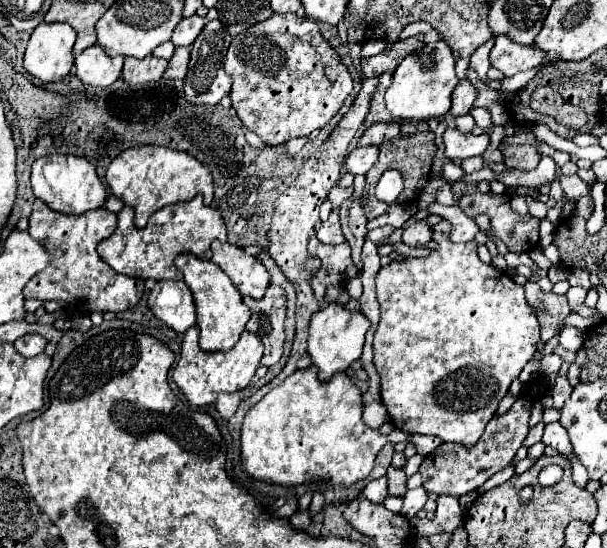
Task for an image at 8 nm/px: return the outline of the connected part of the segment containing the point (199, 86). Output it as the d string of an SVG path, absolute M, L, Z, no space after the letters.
M209 21L205 25L199 39L191 45L191 61L189 61L189 71L185 75L187 101L217 105L225 95L231 93L231 77L227 77L227 73L223 71L223 59L225 59L229 43L231 43L231 35L227 33L221 21Z

